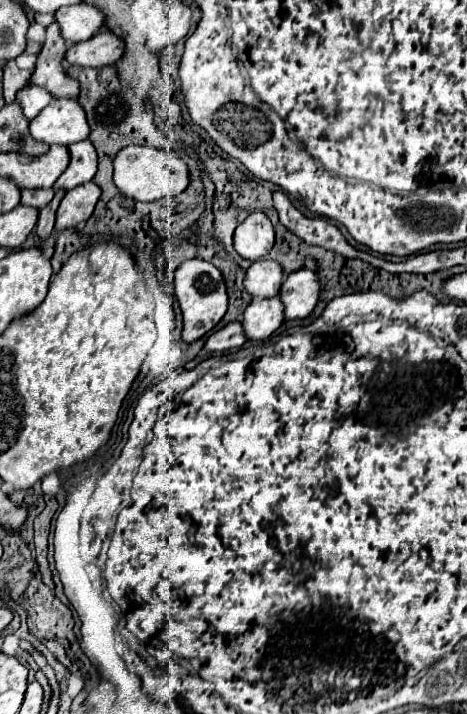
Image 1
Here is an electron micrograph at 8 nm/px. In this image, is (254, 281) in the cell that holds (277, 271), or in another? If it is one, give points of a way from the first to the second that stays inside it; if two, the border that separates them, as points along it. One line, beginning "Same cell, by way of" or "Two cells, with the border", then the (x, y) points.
Same cell, by way of (265, 274)

